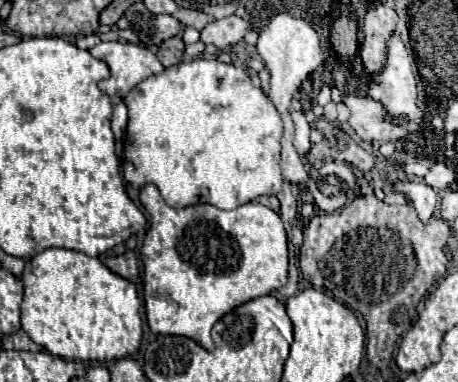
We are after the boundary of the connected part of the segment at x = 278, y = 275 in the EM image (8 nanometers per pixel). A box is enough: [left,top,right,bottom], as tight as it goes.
[140,185,288,351]

